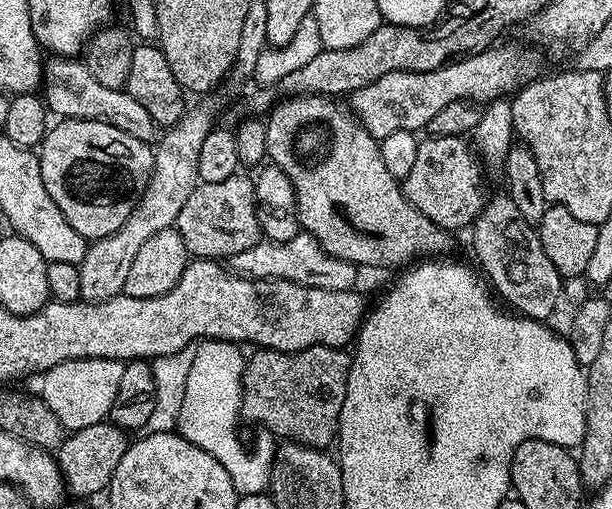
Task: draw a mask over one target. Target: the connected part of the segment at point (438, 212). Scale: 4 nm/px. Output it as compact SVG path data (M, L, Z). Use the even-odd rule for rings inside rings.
M428 135L421 138L416 145L414 165L410 165L402 180L406 201L430 217L434 225L449 233L456 233L459 227L471 228L486 202L484 179L480 176L481 164L473 148L469 144L468 148L464 142L458 135Z

